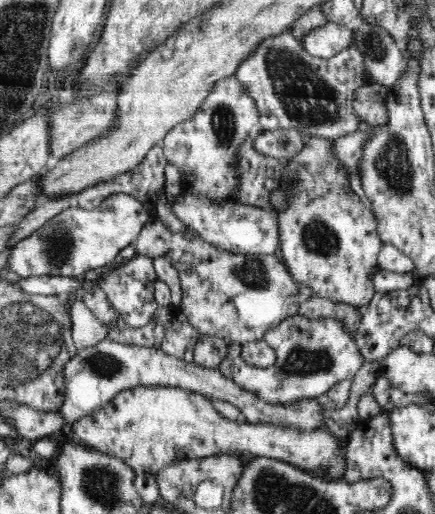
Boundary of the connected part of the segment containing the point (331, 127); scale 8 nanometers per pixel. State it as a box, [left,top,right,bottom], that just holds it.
[234,27,368,140]

